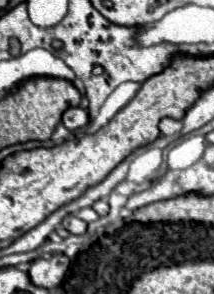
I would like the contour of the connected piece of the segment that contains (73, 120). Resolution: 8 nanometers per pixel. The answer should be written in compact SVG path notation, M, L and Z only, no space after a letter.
M71 107L63 113L63 125L69 129L69 131L75 131L79 127L85 127L89 121L89 115L85 109L81 107Z

